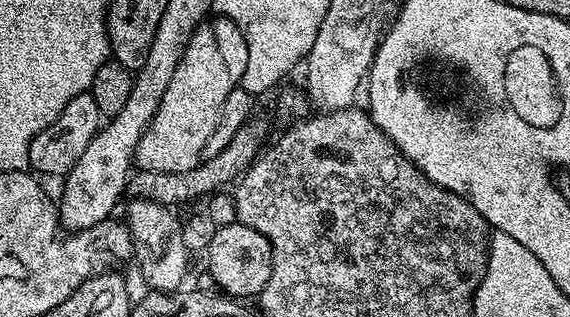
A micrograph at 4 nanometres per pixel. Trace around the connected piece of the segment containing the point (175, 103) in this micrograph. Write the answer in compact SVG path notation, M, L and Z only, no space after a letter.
M217 17L212 21L206 21L197 28L197 31L191 37L191 41L186 45L183 57L179 61L179 69L175 69L175 77L171 77L171 85L167 85L167 93L163 93L163 101L159 101L159 109L155 117L149 122L149 128L143 133L143 137L137 146L135 163L142 171L158 171L159 173L187 173L187 169L195 169L195 165L202 160L203 145L207 145L207 140L211 133L215 133L215 125L219 125L219 117L223 113L223 101L227 101L227 96L235 90L243 77L243 71L247 66L248 51L247 41L244 40L244 33L227 18Z

